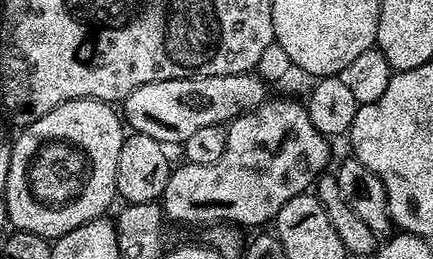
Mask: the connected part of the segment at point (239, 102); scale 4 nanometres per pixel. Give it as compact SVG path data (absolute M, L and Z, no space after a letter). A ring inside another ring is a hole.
M243 72L225 76L195 76L181 80L163 80L138 86L122 102L122 116L132 132L141 132L165 146L183 145L190 134L202 126L227 125L245 112L253 112L266 99L265 81L259 75Z

